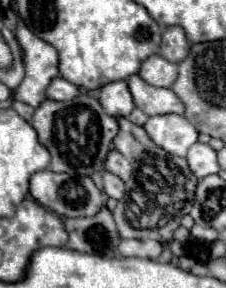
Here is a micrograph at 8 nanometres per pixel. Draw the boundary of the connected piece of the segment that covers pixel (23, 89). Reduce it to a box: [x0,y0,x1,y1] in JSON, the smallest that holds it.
[16,20,58,108]

